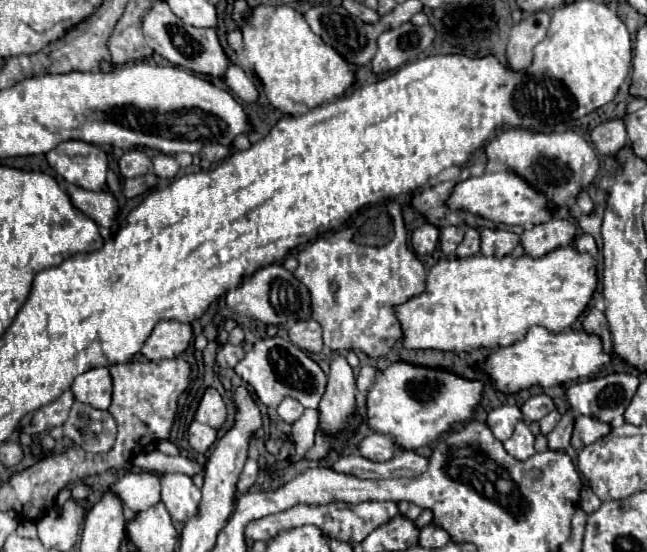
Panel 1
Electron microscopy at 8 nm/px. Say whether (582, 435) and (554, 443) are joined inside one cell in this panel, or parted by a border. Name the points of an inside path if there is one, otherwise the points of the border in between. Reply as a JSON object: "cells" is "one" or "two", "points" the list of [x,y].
{"cells":"two","points":[[571,446],[570,443],[572,433],[574,430],[575,416]]}

